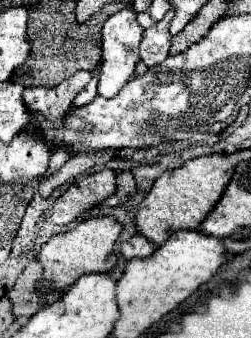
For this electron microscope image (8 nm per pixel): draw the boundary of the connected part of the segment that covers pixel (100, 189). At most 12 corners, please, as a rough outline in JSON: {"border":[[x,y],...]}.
{"border":[[112,169],[72,183],[52,221],[68,225],[116,191]]}

